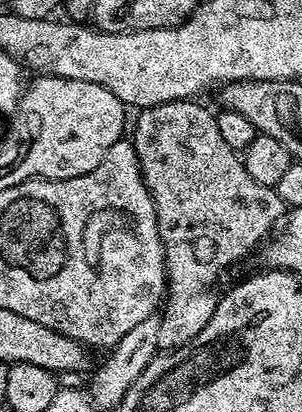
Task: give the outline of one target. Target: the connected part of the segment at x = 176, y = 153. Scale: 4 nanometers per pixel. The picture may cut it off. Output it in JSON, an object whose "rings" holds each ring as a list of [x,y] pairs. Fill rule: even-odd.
{"rings":[[[194,99],[174,100],[142,109],[135,120],[133,143],[137,152],[143,185],[151,191],[157,214],[159,237],[163,243],[163,262],[167,265],[165,303],[159,316],[157,338],[159,351],[171,351],[188,344],[209,322],[215,312],[217,292],[211,287],[238,260],[258,249],[284,219],[285,205],[274,188],[253,182],[245,170],[240,153],[234,152],[217,130],[216,113],[195,104]]]}

